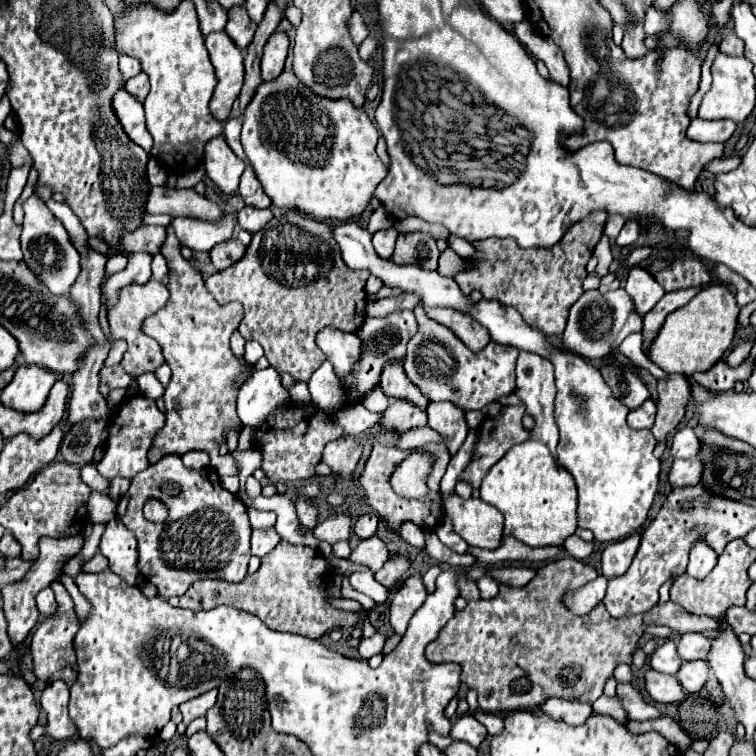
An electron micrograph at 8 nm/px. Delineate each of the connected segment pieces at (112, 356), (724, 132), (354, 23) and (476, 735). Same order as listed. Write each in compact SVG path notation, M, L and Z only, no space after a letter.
M115 339L113 345L111 345L111 351L109 351L109 357L105 361L105 365L119 365L121 359L123 359L123 353L127 351L127 343L125 339Z
M695 117L687 129L687 137L693 141L709 143L709 141L727 141L735 131L733 121L705 121L701 117Z
M353 11L353 15L349 17L347 29L349 29L349 35L351 35L351 39L353 39L355 45L359 45L367 37L367 25L365 25L363 17L357 11Z
M463 715L451 729L449 733L455 741L465 741L473 747L479 747L483 743L483 739L487 737L487 729L483 729L483 725L473 717L473 715Z

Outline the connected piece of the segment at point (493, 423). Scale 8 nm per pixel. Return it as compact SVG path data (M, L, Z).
M523 405L515 407L505 407L501 417L497 419L485 419L481 427L477 429L479 433L479 443L475 447L473 459L461 479L471 481L473 489L479 489L483 477L487 471L513 447L531 437L531 431L527 431L521 423L523 417Z

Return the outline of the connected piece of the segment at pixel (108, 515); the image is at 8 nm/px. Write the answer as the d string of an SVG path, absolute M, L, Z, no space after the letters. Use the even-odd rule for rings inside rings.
M93 491L89 497L89 519L91 523L107 523L115 519L115 503L99 491Z

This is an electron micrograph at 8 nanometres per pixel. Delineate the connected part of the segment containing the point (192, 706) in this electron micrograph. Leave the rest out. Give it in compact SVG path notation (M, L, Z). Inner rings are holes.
M213 689L213 691L209 691L209 693L203 693L203 695L195 697L195 699L185 701L185 703L179 707L181 713L183 713L183 723L189 725L193 719L205 717L205 713L215 705L215 699L217 699L217 691Z

